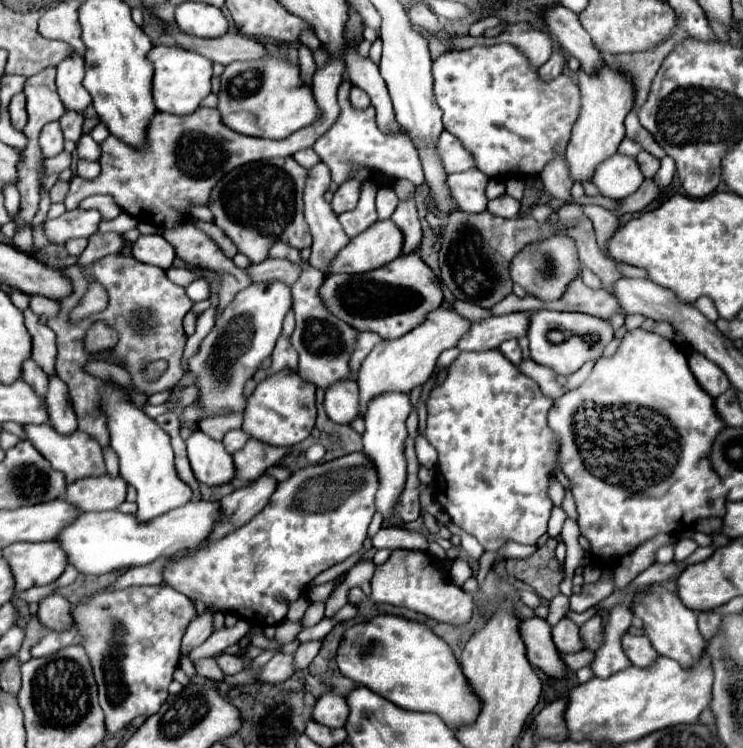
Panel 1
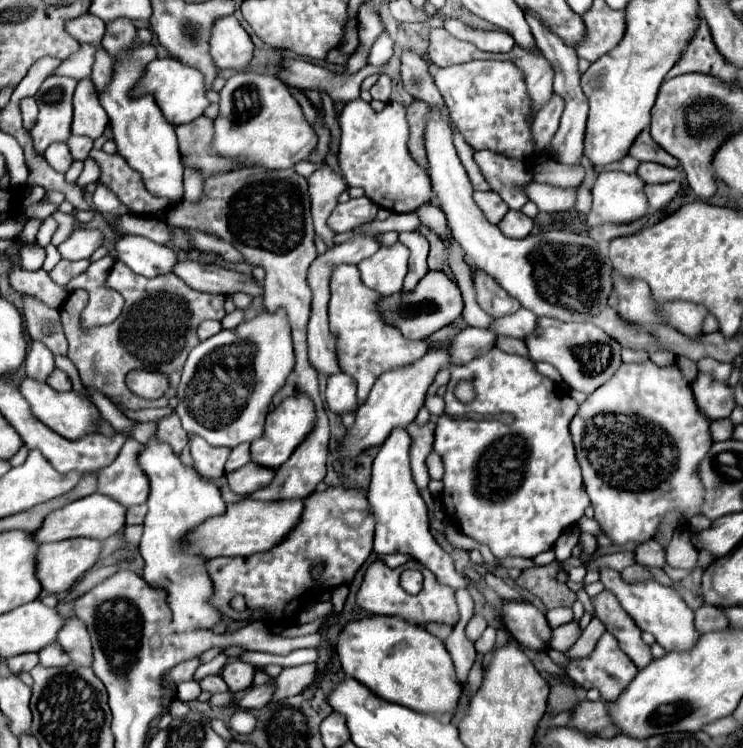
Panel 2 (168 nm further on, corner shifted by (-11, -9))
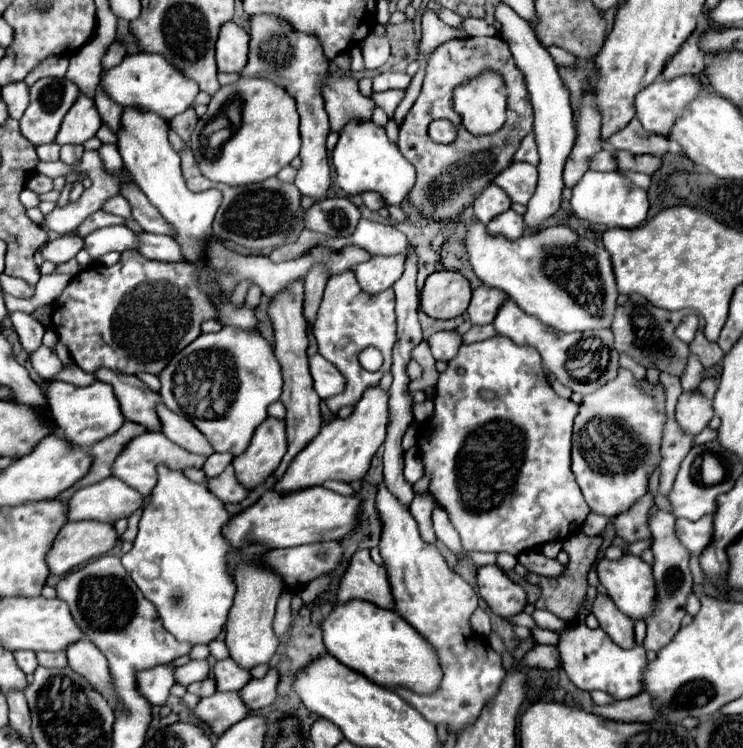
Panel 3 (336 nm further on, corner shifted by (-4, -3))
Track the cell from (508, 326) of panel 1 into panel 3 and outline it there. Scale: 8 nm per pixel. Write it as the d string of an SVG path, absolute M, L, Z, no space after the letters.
M436 332L426 342L430 346L432 356L436 360L446 360L446 362L452 360L452 356L456 356L458 348L462 346L460 334L456 334L456 332Z

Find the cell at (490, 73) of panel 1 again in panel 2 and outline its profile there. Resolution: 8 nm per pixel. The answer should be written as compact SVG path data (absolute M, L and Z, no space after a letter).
M471 60L463 64L453 64L447 68L429 66L429 74L439 88L445 106L451 114L451 122L457 126L465 142L473 150L491 150L503 154L511 160L531 160L535 154L535 142L531 136L531 98L525 86L523 72L513 62L503 60Z

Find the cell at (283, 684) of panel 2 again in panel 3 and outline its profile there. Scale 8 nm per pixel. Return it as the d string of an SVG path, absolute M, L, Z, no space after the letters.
M272 668L272 670L268 670L268 674L262 680L250 680L240 690L240 698L250 712L256 712L256 710L266 708L274 702L276 684L278 684L278 676L276 676L276 670Z

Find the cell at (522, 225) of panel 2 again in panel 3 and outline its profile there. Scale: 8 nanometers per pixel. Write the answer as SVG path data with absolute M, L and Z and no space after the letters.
M514 210L500 214L486 226L488 236L504 236L508 240L518 240L524 234L524 220Z

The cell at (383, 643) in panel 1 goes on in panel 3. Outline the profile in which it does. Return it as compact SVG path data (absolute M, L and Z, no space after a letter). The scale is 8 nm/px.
M348 600L338 602L332 612L322 622L326 650L356 672L394 688L404 684L414 692L428 694L434 692L440 684L440 664L436 664L436 652L424 644L424 638L408 626L406 620L400 620L394 610L378 608L366 600Z

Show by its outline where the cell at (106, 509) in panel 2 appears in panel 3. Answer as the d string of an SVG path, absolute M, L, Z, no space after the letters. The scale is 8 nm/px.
M110 476L108 480L76 490L68 504L68 520L116 522L120 518L128 518L132 512L142 508L146 500L124 480Z

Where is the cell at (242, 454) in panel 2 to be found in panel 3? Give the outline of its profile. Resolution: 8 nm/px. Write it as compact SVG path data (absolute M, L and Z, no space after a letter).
M228 452L208 456L208 460L206 460L206 464L204 464L204 474L206 474L206 478L218 476L230 462L232 462L232 454L228 454Z

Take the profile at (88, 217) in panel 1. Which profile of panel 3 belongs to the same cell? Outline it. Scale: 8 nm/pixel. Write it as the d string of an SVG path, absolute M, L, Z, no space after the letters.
M64 234L64 236L58 236L56 240L50 240L46 246L42 246L40 254L48 262L64 264L82 250L82 244L84 244L82 238L78 238L74 234Z

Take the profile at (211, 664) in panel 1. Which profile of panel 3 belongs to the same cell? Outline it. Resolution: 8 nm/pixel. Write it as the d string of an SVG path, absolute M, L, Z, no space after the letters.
M206 678L206 680L202 680L202 682L190 684L190 686L188 686L188 692L196 694L196 696L200 696L200 698L206 698L206 696L212 696L212 694L216 692L216 684L214 684L214 680Z

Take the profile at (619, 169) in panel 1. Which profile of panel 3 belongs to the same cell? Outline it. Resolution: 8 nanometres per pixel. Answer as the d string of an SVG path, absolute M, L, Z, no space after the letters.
M588 170L582 180L572 190L572 210L594 224L604 224L608 228L620 226L620 228L636 228L644 222L648 214L648 196L642 188L634 186L626 176L618 172L594 172Z

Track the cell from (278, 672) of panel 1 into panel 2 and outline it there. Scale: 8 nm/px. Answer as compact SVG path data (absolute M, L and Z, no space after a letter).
M257 670L253 684L243 692L235 692L233 704L237 708L245 708L245 710L263 708L273 700L273 694L275 694L275 680L269 674L265 674L263 670Z

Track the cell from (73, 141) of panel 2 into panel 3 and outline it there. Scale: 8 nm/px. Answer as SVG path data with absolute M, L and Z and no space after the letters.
M70 144L68 146L62 146L60 160L64 164L68 164L68 166L76 166L82 160L82 152L84 152L82 146L70 146Z

